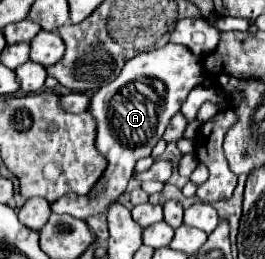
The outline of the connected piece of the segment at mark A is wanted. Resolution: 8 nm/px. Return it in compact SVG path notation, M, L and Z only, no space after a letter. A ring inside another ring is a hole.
M167 43L159 49L139 53L129 59L121 75L109 85L101 87L89 99L89 113L97 123L97 151L107 159L107 167L97 181L97 185L87 195L63 195L51 203L53 213L67 213L77 219L87 219L89 215L105 215L111 203L125 191L131 175L135 173L135 163L143 157L149 157L157 141L161 139L171 117L181 109L183 99L189 91L203 81L203 67L199 57L187 51L181 45ZM99 199L105 199L99 203Z

